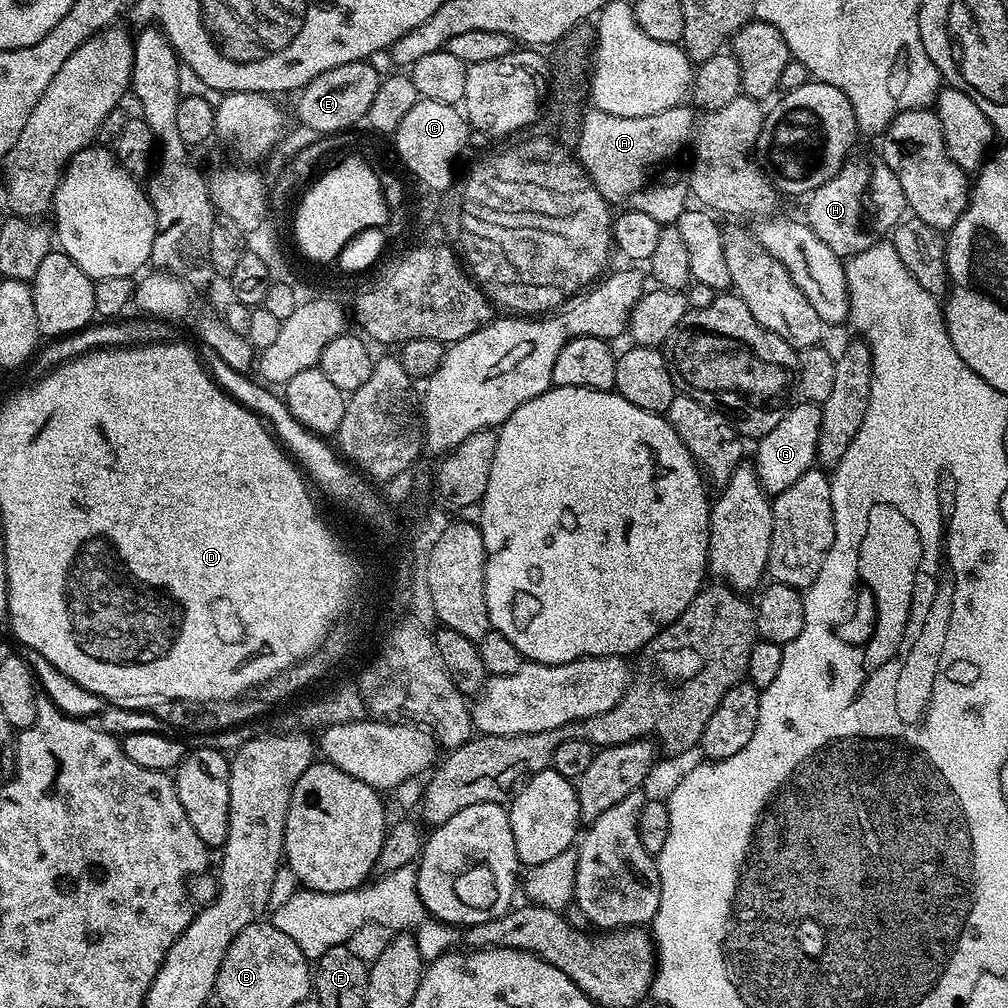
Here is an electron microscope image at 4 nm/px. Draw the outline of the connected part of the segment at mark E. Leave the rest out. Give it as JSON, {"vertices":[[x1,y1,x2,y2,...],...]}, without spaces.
{"vertices":[[355,60,334,66,334,70,318,74,318,78,299,89,295,97,296,116,312,134,337,134,355,129,355,124,367,117,370,102,374,102,374,94,378,94,381,79,381,73,376,73,375,66,368,60]]}

